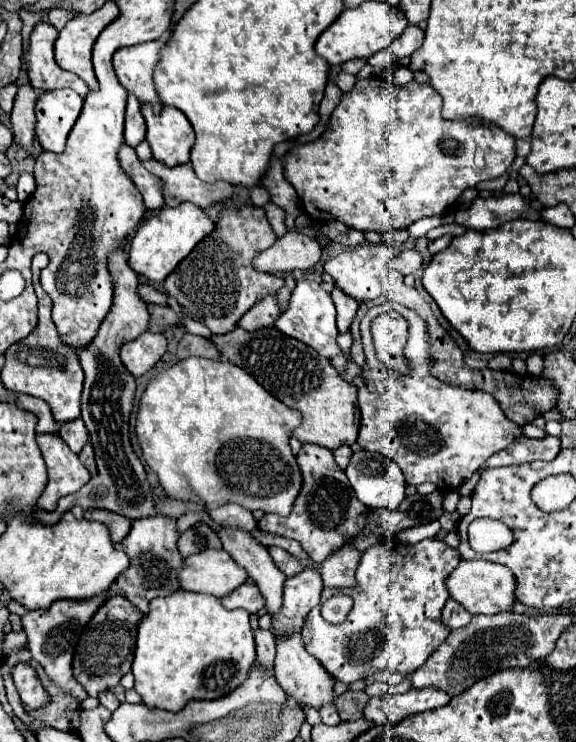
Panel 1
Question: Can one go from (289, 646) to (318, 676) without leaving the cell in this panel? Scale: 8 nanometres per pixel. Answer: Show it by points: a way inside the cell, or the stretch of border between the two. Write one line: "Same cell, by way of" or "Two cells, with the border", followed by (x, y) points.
Same cell, by way of (305, 675)

